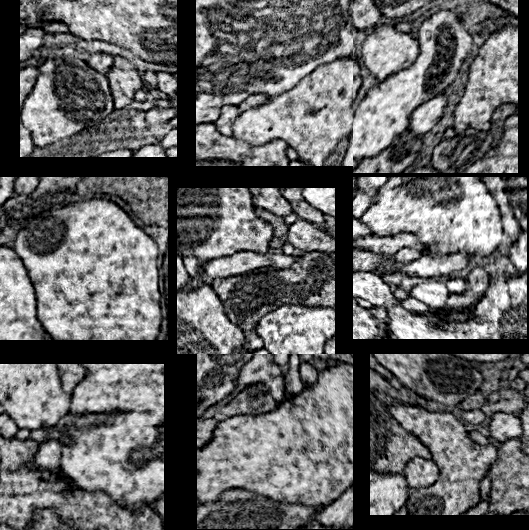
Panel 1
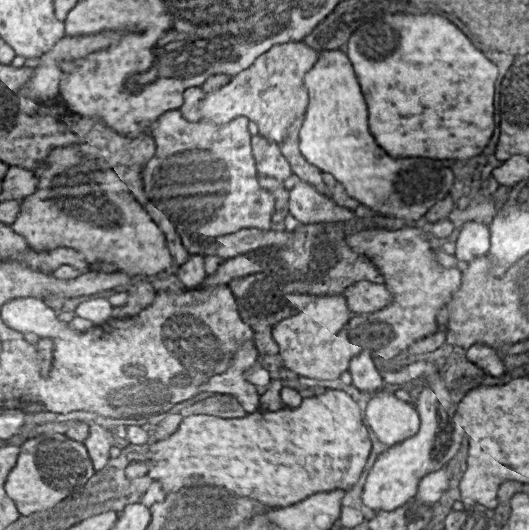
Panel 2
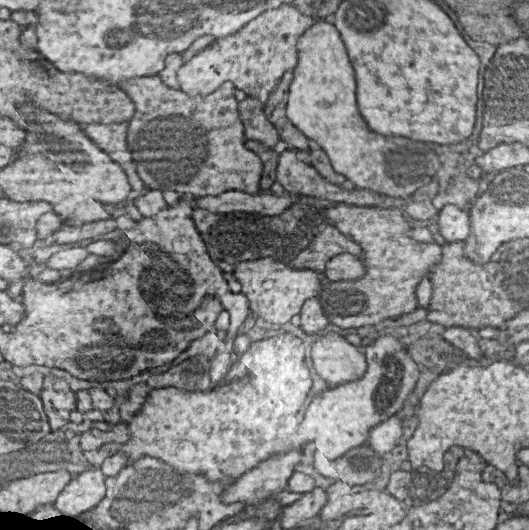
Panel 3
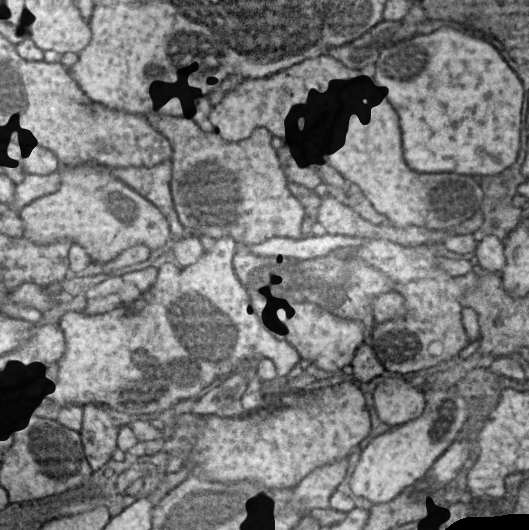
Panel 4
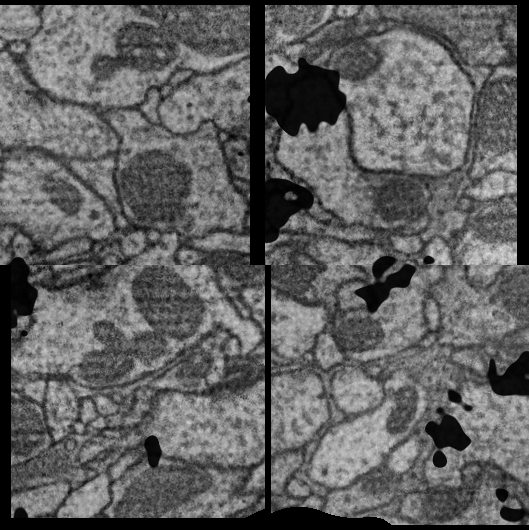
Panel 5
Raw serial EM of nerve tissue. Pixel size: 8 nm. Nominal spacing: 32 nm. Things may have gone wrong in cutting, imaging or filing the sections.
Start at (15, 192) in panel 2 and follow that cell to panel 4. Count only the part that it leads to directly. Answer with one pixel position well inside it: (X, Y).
(37, 160)

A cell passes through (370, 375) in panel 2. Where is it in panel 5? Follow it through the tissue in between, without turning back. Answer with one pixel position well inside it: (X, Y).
(327, 354)

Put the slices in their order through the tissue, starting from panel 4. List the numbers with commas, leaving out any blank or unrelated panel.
4, 5, 3, 1, 2

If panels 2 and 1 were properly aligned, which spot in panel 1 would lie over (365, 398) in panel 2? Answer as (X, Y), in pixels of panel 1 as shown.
(363, 36)

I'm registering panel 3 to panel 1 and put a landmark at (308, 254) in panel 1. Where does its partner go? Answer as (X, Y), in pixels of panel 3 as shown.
(299, 197)

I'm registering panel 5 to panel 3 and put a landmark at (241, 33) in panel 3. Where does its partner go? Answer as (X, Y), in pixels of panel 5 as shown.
(223, 74)

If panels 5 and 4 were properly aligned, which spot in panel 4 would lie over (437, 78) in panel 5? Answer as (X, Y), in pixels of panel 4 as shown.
(486, 77)

